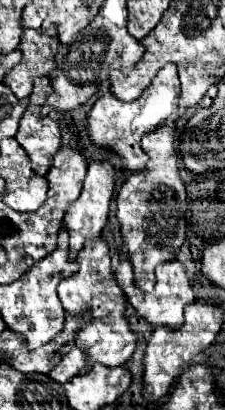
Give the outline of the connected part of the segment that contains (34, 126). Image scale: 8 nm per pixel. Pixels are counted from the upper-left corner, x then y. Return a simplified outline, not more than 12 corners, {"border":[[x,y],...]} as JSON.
{"border":[[26,115],[16,141],[36,175],[48,173],[60,149],[60,129],[50,117]]}

